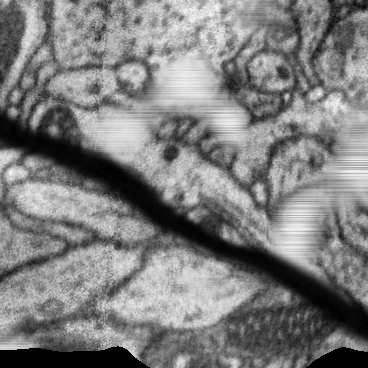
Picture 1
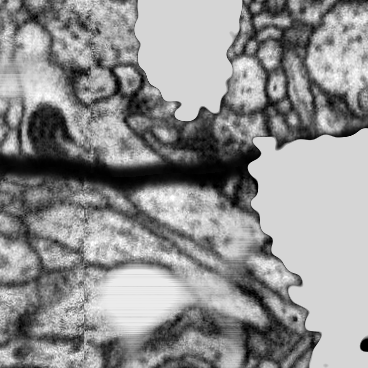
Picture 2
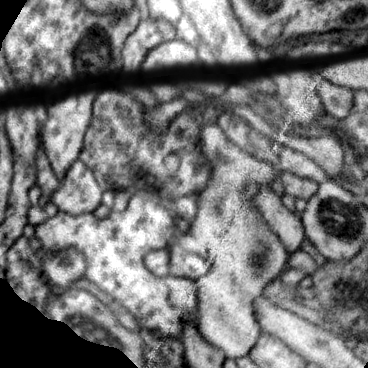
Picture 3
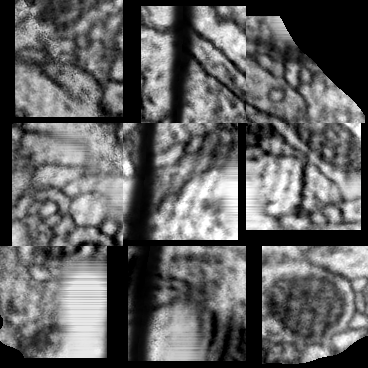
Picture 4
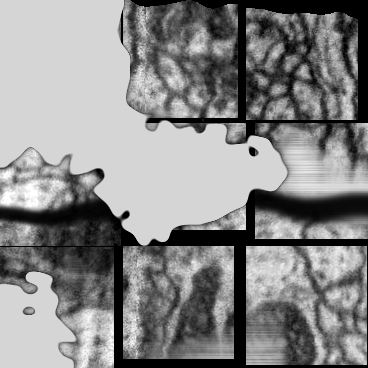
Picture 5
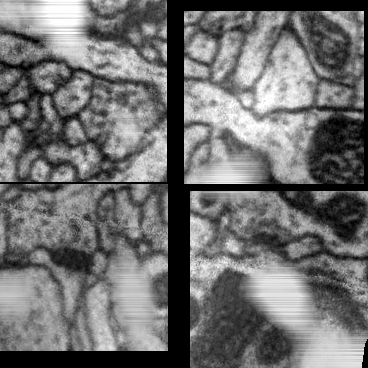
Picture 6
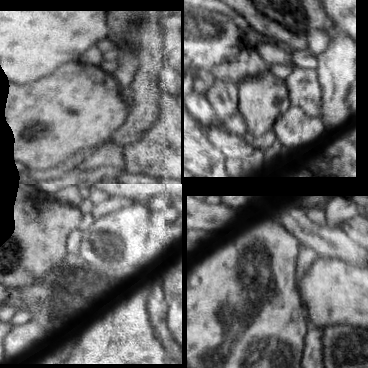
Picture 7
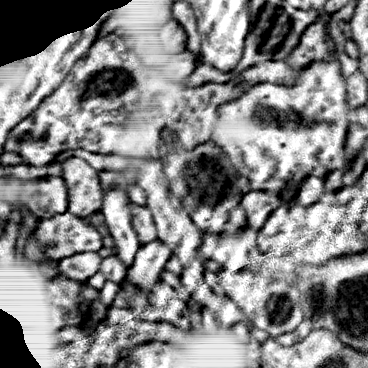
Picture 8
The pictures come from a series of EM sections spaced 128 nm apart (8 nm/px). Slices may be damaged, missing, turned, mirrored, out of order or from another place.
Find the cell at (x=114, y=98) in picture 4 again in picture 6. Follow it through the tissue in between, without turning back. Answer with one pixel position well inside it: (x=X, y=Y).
(x=62, y=177)

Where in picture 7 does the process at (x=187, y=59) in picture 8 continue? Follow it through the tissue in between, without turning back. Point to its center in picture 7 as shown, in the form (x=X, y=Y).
(x=340, y=208)

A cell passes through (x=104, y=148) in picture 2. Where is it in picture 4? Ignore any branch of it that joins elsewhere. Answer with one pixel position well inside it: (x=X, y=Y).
(x=39, y=101)

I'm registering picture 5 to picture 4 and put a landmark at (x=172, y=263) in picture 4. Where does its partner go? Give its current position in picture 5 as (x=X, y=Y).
(x=187, y=266)

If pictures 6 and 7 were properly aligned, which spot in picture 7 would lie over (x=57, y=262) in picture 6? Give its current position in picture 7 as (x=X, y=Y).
(x=115, y=137)

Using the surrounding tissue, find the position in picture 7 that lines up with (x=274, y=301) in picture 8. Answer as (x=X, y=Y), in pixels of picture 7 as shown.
(x=118, y=247)

